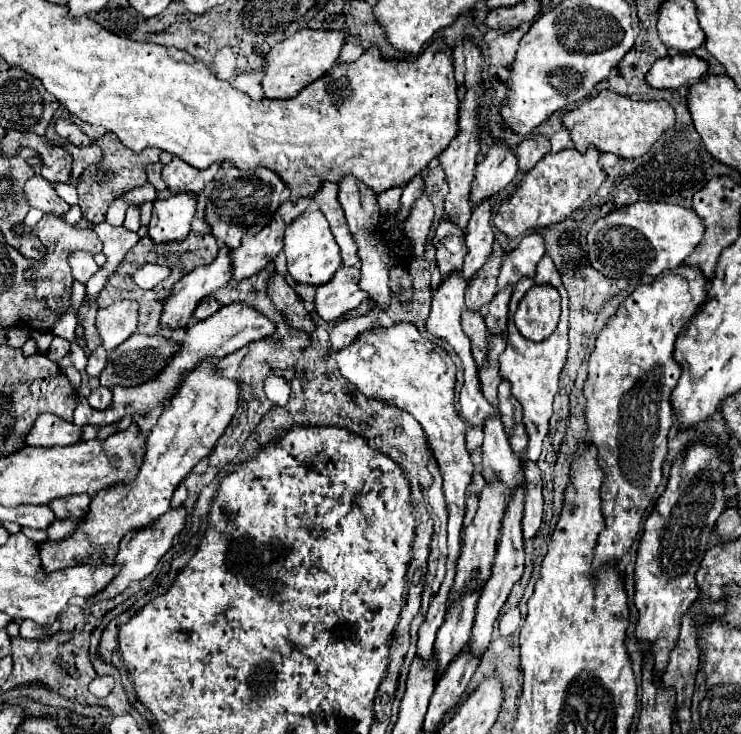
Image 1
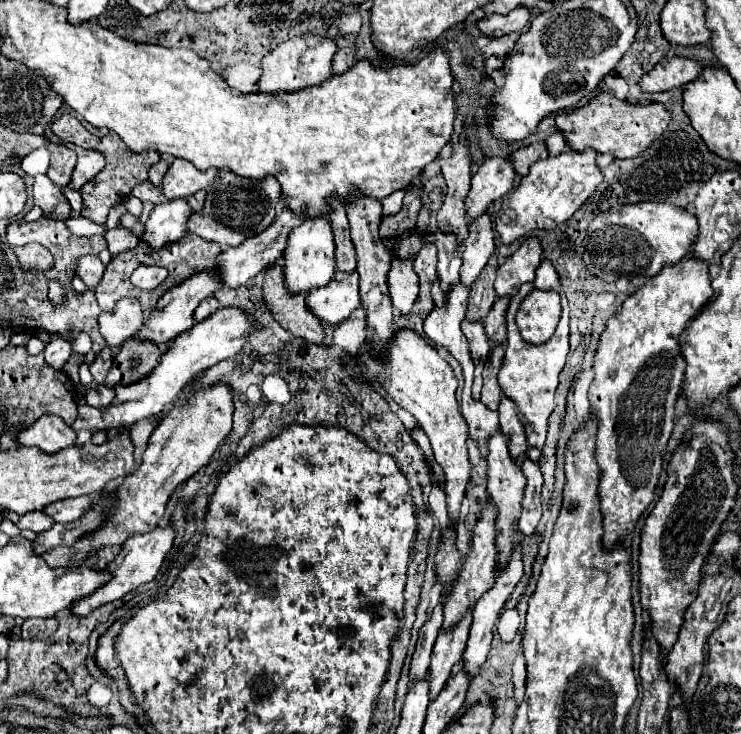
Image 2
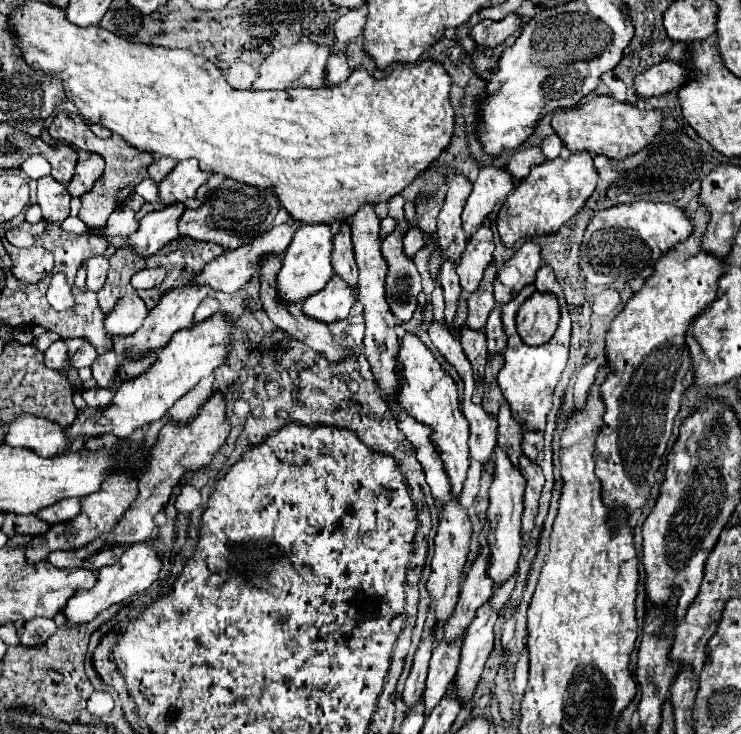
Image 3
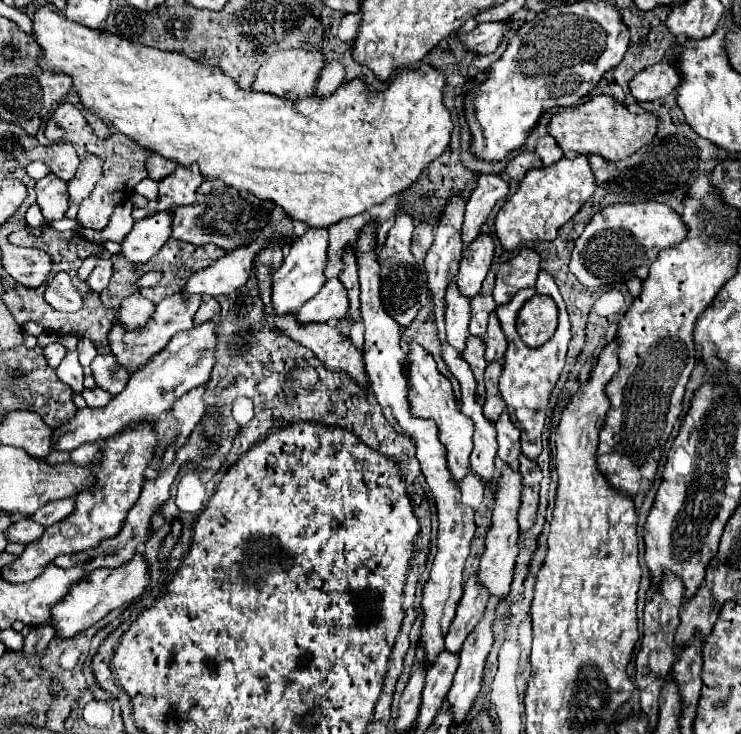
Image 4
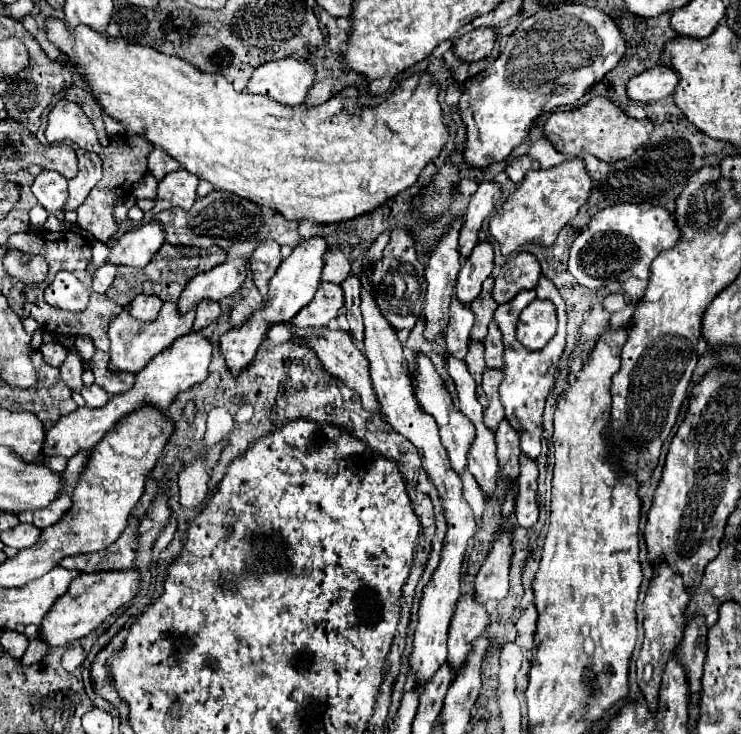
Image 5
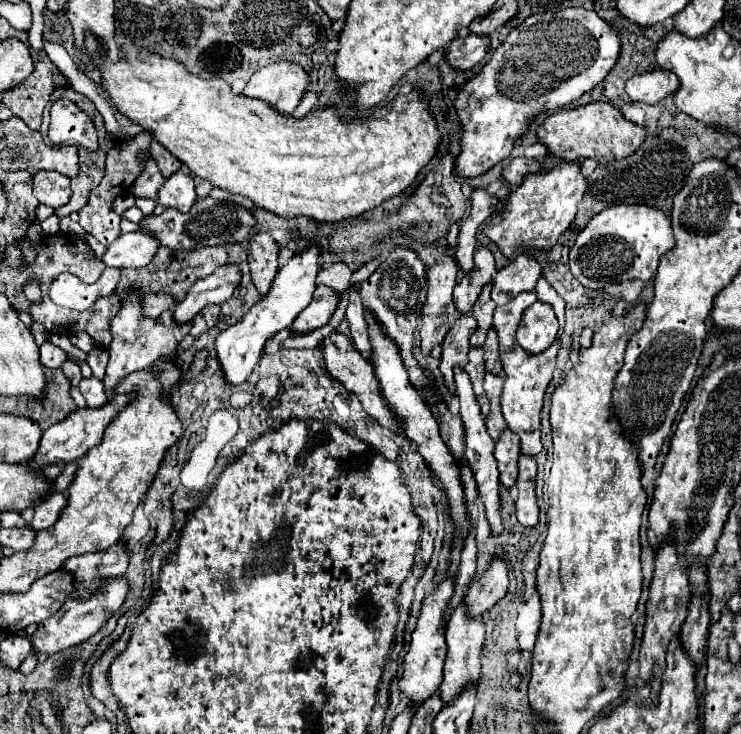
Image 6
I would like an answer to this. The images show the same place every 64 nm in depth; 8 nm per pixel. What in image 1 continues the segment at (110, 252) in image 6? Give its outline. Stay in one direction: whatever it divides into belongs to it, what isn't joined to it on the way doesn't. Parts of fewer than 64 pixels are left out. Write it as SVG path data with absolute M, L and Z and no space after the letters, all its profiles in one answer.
M170 192L168 198L154 202L148 236L154 242L180 242L186 240L196 212L196 198L190 192Z

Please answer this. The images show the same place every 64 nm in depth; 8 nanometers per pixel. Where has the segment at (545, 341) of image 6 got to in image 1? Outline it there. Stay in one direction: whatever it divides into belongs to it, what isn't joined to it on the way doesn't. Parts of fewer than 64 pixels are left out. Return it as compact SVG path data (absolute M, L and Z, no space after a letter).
M534 284L514 314L516 328L528 340L548 338L560 320L560 294L552 284Z

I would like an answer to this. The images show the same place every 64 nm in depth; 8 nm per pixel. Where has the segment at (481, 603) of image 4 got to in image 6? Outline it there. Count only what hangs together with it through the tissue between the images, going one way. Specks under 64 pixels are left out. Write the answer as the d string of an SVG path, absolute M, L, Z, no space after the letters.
M464 602L452 612L452 618L448 620L446 628L446 644L448 644L448 656L444 664L444 682L440 686L442 700L452 700L456 692L460 692L466 684L476 684L480 676L480 652L484 646L484 620L472 620L468 616L468 608L464 608Z

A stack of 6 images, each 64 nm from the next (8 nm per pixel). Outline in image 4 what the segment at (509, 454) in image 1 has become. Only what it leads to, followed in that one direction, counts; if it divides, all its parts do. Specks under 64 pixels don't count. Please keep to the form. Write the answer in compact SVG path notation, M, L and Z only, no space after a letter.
M506 464L500 472L500 478L496 482L496 490L494 490L494 510L492 510L492 526L486 532L486 550L480 558L480 570L478 570L478 578L480 582L490 590L490 594L502 598L510 592L510 582L512 582L512 574L514 574L514 564L518 558L518 524L516 524L516 514L520 510L520 488L524 488L520 474L510 470Z

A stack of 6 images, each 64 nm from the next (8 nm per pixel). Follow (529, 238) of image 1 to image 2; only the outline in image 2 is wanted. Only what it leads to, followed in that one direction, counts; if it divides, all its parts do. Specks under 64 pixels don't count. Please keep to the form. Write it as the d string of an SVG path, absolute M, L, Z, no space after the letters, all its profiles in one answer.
M526 238L522 246L506 258L506 262L498 268L498 278L496 278L496 294L498 296L514 296L518 288L524 282L534 280L534 272L538 264L542 262L542 246L538 238Z

